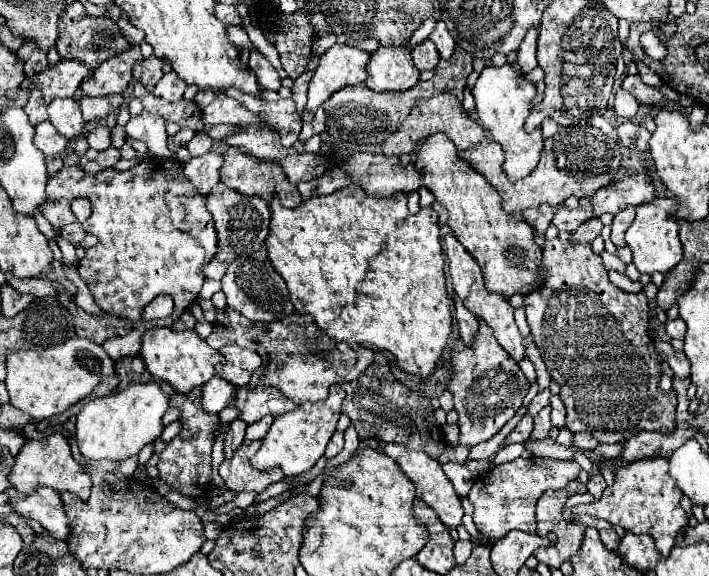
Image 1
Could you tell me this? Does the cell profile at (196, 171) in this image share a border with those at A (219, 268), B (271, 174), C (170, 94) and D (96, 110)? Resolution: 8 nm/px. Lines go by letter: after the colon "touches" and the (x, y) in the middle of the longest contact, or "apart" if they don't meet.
A: touches (212, 187)
B: touches (221, 166)
C: apart
D: apart

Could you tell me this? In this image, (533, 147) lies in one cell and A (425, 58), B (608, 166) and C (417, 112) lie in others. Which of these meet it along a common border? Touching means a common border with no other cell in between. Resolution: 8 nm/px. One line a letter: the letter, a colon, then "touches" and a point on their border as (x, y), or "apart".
A: apart
B: touches (504, 159)
C: touches (481, 124)

